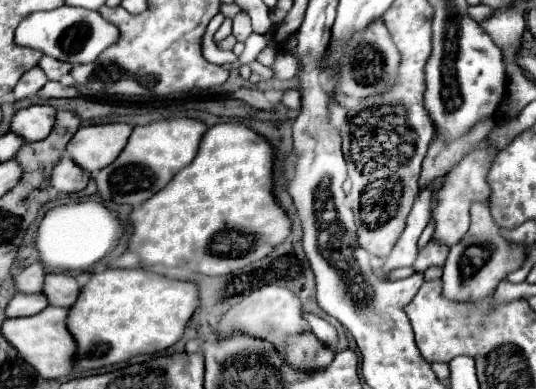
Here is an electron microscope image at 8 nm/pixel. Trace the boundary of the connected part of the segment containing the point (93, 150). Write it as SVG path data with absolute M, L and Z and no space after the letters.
M124 122L82 126L66 146L66 154L86 172L98 172L118 158L130 132L132 126Z

